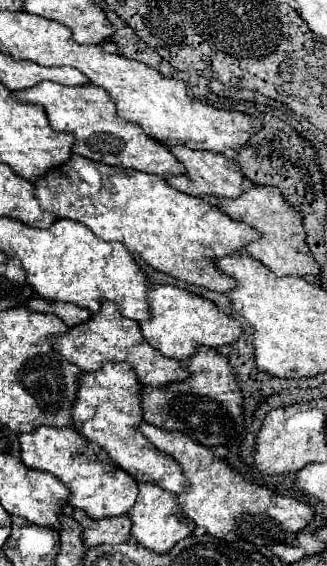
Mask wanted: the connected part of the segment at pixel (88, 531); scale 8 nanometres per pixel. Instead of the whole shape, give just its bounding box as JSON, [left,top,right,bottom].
[71,509,131,547]

